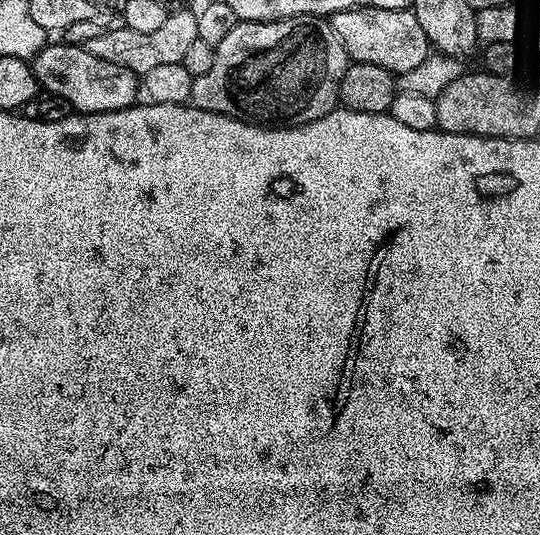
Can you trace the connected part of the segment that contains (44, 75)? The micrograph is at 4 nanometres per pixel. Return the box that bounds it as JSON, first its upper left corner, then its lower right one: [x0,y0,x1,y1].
[32,43,140,114]

